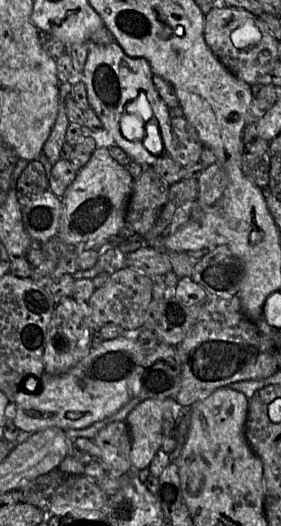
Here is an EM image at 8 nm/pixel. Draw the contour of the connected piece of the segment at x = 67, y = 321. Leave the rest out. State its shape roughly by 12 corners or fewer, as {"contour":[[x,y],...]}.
{"contour":[[88,302],[56,304],[44,349],[44,371],[61,374],[91,348]]}

